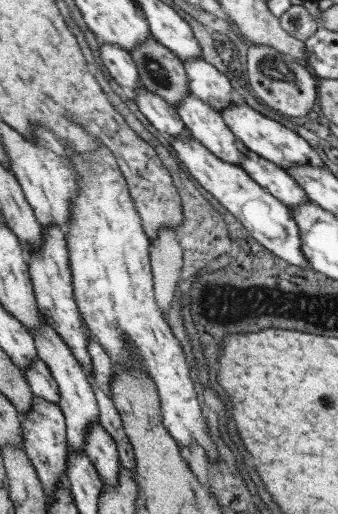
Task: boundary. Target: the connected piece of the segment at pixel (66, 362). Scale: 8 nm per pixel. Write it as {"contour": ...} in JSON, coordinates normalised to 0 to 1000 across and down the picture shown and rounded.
{"contour":[[[133,619],[121,634],[92,648],[92,654],[101,658],[109,695],[136,706],[148,726],[166,739],[178,767],[175,794],[192,811],[198,862],[207,866],[207,875],[249,879],[246,870],[251,868],[257,835],[278,821],[293,823],[293,800],[266,733],[254,730],[240,706],[225,698],[213,681],[189,667],[178,652],[166,648],[166,642],[133,625]]]}

